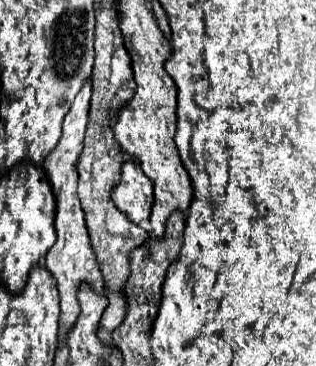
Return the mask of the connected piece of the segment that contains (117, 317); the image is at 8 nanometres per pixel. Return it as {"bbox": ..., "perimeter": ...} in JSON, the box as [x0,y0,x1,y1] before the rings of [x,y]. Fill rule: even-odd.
{"bbox":[99,295,125,343],"perimeter":[[[107,295],[109,297],[109,307],[105,309],[103,313],[103,319],[101,319],[101,329],[99,329],[99,335],[105,343],[111,341],[111,333],[123,323],[125,319],[125,301],[121,299],[121,295]]]}

